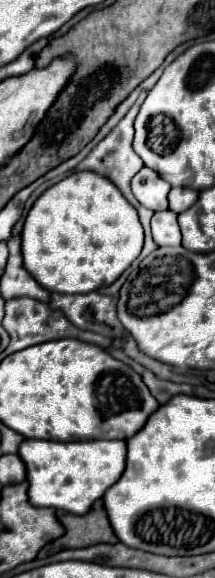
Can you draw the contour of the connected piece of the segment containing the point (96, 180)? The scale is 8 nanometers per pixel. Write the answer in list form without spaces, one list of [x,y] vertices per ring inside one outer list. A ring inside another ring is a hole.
[[[75,171],[33,203],[23,225],[25,269],[53,293],[91,293],[111,285],[143,249],[137,211],[103,175]]]

